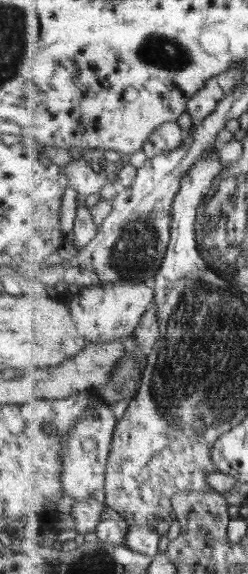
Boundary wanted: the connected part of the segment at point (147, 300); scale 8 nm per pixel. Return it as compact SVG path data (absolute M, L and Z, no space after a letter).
M121 281L82 287L81 292L68 299L76 328L89 343L117 341L135 334L145 313L152 307L156 292L151 282Z

